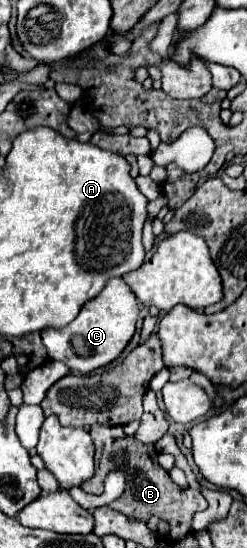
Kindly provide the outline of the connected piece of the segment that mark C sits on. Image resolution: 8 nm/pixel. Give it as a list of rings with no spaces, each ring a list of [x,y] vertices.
[[[112,278],[108,280],[100,296],[84,304],[84,308],[80,310],[80,314],[72,324],[60,330],[44,328],[40,336],[52,360],[64,362],[72,372],[88,374],[96,368],[114,362],[122,354],[122,350],[136,332],[136,322],[138,322],[138,300],[134,292],[128,288],[128,284],[122,278]]]

